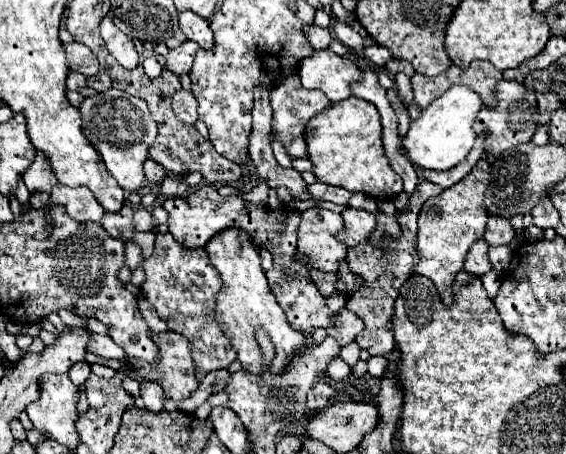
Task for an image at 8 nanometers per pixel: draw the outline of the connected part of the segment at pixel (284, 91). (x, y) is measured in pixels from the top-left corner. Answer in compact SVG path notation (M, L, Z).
M287 76L281 84L277 84L271 92L269 92L269 100L271 100L271 108L273 108L273 134L283 142L285 150L291 154L291 158L307 158L307 144L305 144L305 124L319 114L321 110L325 110L331 102L327 100L327 96L323 92L317 90L307 90L301 86L299 76Z

